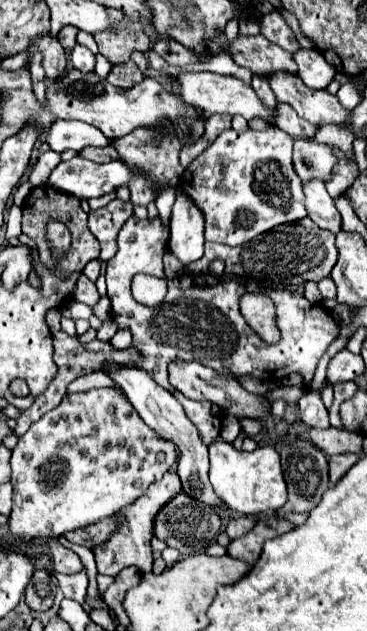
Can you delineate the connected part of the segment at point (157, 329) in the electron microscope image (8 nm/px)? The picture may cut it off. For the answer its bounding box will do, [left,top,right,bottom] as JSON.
[106,217,338,389]

